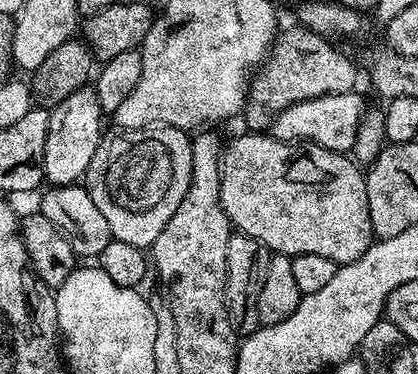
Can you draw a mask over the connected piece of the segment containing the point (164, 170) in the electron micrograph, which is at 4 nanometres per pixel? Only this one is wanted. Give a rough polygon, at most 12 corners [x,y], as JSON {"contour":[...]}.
{"contour":[[189,134],[105,136],[82,181],[147,250],[190,187]]}

